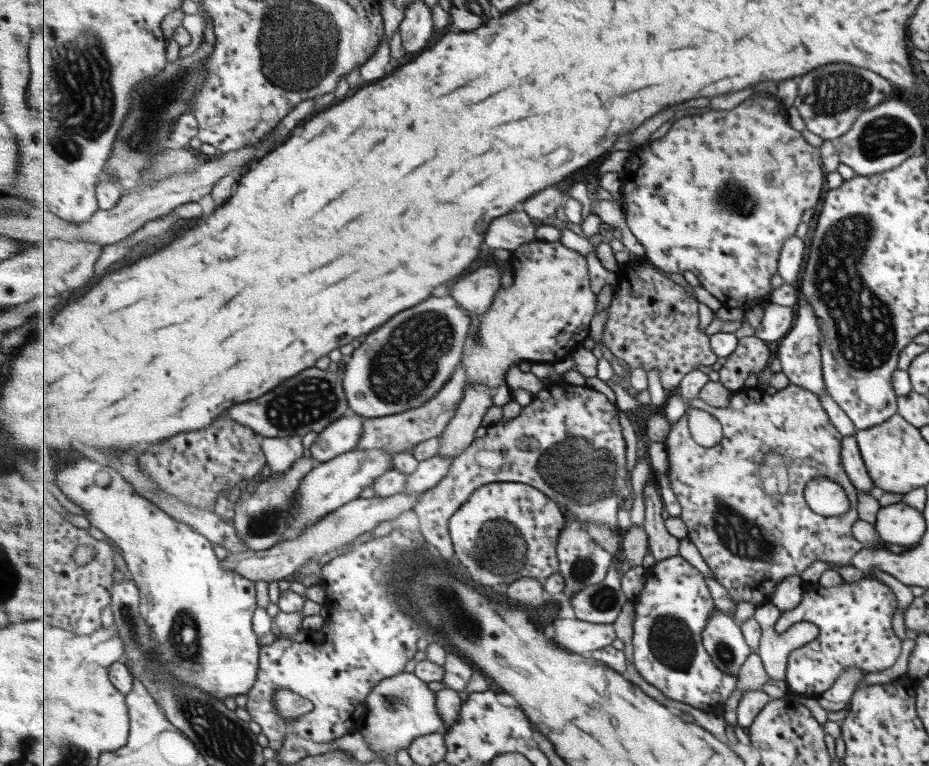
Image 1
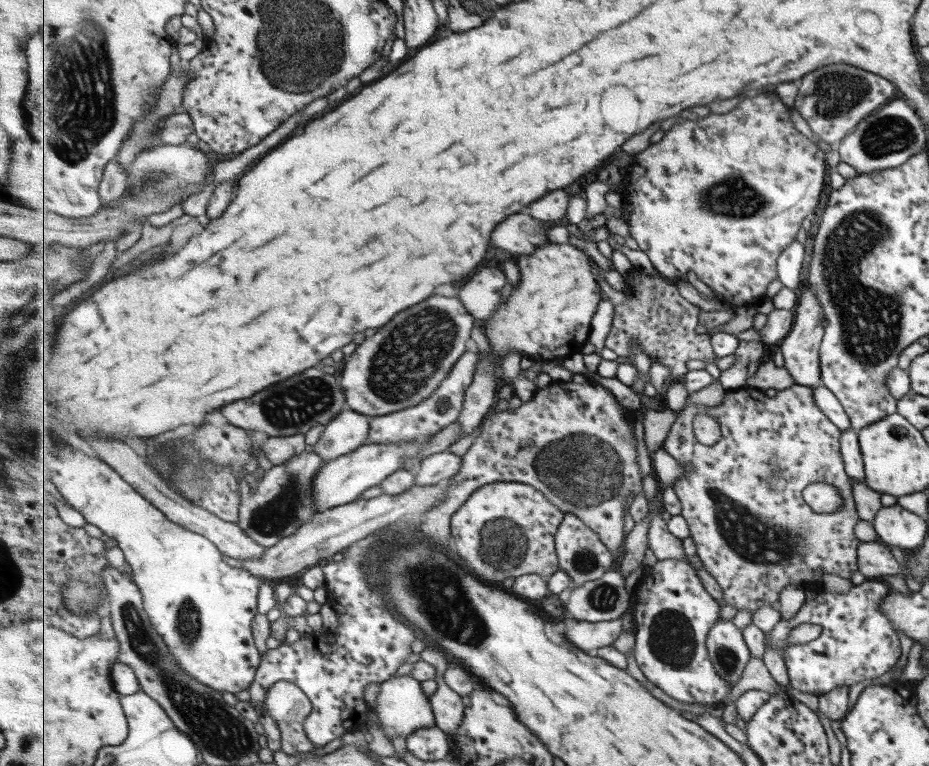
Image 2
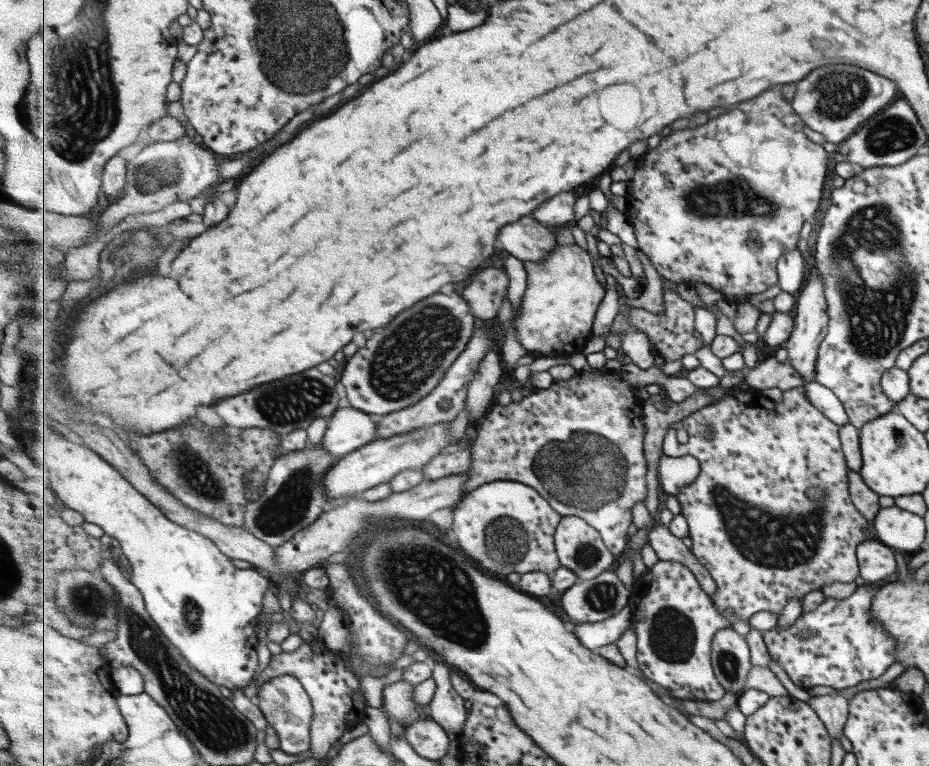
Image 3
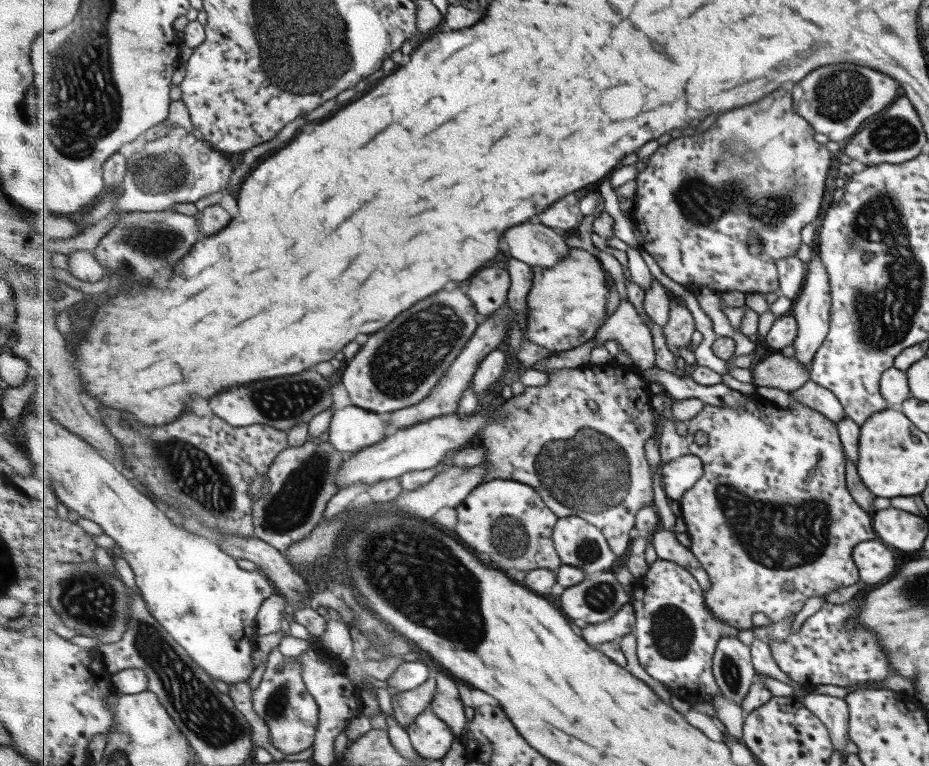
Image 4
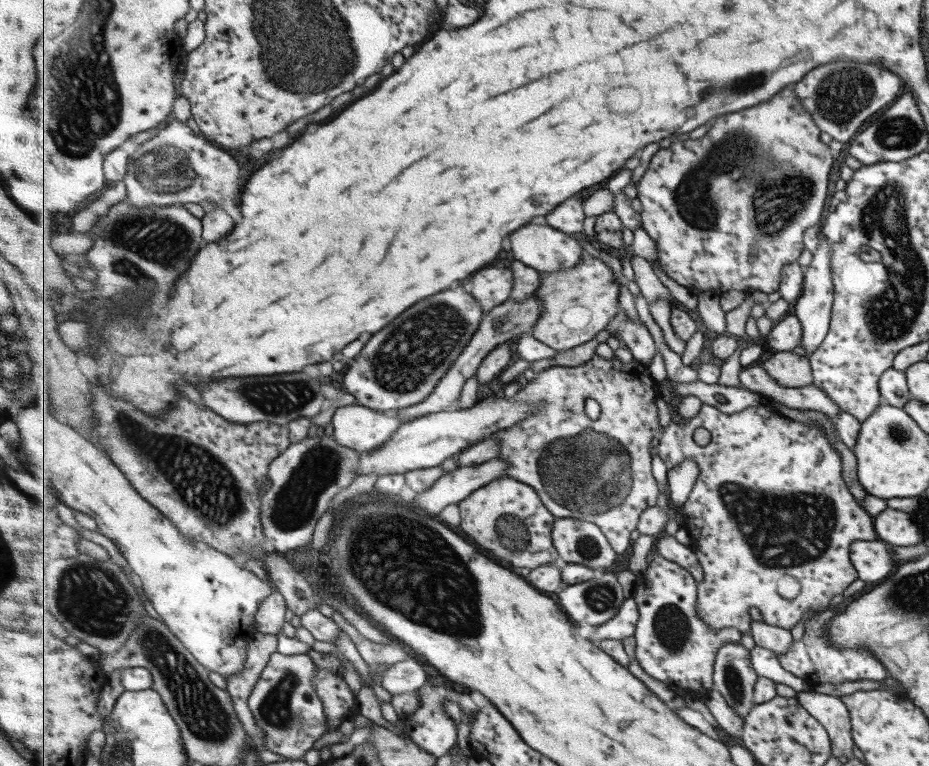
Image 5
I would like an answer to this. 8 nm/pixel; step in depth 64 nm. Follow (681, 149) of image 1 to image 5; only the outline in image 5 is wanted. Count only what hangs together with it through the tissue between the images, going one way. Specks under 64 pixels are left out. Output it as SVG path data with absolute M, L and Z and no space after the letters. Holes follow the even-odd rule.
M787 87L777 93L774 98L763 102L761 105L725 114L717 120L717 124L710 128L704 135L705 138L699 140L687 139L672 143L665 149L660 149L652 156L650 164L641 177L637 185L637 197L642 203L642 227L647 230L647 234L659 244L659 260L661 267L673 280L676 280L683 286L698 288L699 290L740 290L751 293L753 290L759 290L766 294L778 292L784 276L785 265L801 256L801 236L803 230L815 224L821 216L821 208L825 202L825 188L827 188L827 178L829 178L829 168L831 168L831 152L827 144L821 144L817 140L819 128L813 123L813 120L801 109L801 102L793 88ZM741 204L753 206L753 212L739 212Z

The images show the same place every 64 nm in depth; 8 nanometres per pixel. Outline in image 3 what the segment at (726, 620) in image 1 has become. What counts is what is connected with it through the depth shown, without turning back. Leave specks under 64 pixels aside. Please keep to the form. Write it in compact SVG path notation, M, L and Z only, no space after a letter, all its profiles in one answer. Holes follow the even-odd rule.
M732 627L719 629L713 639L712 664L717 678L729 693L743 694L752 668L747 639Z

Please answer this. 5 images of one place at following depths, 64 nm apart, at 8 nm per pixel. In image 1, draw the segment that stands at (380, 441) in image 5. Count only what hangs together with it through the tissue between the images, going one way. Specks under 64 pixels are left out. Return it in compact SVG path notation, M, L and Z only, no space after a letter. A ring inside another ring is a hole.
M350 411L329 424L310 446L313 458L324 463L341 454L355 450L363 437L363 421L365 418Z

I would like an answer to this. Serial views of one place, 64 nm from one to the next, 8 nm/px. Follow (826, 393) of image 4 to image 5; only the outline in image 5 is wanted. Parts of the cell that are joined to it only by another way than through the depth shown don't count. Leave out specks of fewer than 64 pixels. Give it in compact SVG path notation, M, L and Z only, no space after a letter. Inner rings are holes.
M762 365L741 369L738 376L745 388L786 407L799 410L815 410L825 414L831 420L839 414L839 406L825 396L825 392L813 384L801 388L779 386L777 380Z

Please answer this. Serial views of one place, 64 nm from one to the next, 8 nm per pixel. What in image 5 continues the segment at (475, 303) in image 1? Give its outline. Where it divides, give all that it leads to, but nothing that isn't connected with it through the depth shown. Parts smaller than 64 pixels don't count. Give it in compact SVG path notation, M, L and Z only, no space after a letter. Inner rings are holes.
M485 268L473 276L471 294L479 300L485 314L507 302L515 284L514 272L508 268Z

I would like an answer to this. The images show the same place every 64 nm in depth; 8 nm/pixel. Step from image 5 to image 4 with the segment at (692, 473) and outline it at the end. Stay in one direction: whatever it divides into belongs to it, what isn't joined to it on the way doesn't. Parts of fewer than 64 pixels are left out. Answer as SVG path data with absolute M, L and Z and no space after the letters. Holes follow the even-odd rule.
M689 454L662 464L662 482L669 500L681 500L704 475L703 461Z

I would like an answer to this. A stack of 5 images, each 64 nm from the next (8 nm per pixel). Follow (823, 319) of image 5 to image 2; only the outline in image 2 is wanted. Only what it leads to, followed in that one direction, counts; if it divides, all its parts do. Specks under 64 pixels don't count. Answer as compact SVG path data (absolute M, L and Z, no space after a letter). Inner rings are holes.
M802 288L798 291L800 298L795 308L796 320L787 338L779 345L784 356L784 366L791 372L797 384L807 386L810 389L821 385L819 378L819 353L818 346L823 336L823 320L821 317L821 304L817 298L813 298L811 290Z

